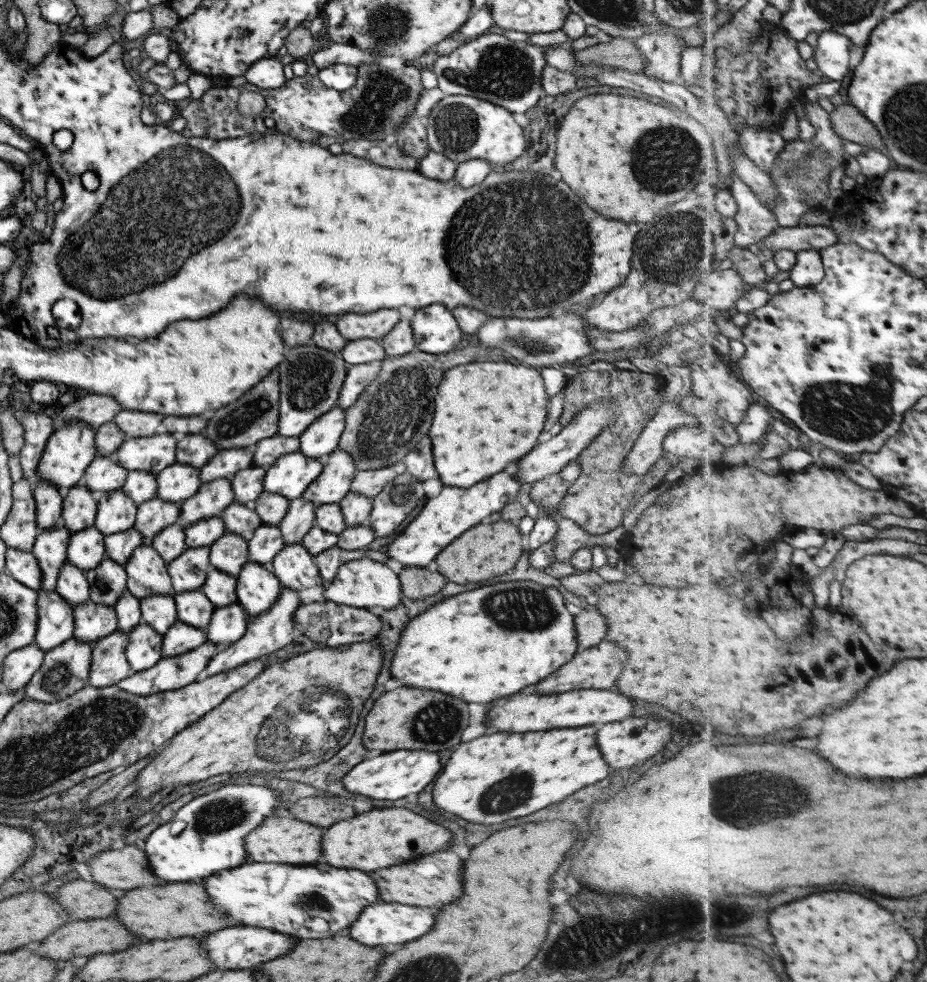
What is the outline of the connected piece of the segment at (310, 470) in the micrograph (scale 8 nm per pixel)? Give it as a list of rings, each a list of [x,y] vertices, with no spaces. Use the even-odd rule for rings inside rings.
[[[298,450],[279,456],[263,475],[263,491],[279,494],[288,500],[299,498],[307,485],[319,476],[321,458],[307,458]]]

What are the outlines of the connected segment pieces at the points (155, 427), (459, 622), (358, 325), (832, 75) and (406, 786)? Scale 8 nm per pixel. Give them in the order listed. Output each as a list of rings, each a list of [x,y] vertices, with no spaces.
[[[135,410],[117,411],[112,422],[117,430],[123,432],[125,439],[151,436],[160,431],[160,423],[163,417],[151,412],[137,412]]]
[[[499,580],[499,583],[491,586],[445,598],[443,602],[437,602],[419,616],[411,618],[401,630],[401,638],[393,650],[395,658],[391,660],[389,674],[391,678],[399,680],[401,686],[437,690],[463,702],[491,702],[539,682],[561,664],[571,660],[575,652],[572,624],[573,617],[566,610],[557,589],[529,580]]]
[[[377,309],[365,314],[347,312],[337,319],[335,326],[345,341],[363,337],[379,340],[398,323],[399,318],[397,309]]]
[[[825,30],[820,33],[811,59],[816,71],[820,70],[831,81],[846,83],[853,72],[849,69],[850,42],[852,41],[848,36],[841,34],[841,32],[835,32],[835,30]]]
[[[393,750],[355,764],[341,778],[341,784],[347,788],[347,792],[353,792],[357,796],[367,796],[373,800],[397,800],[401,796],[421,792],[421,788],[429,784],[437,772],[439,772],[437,754],[425,750]]]

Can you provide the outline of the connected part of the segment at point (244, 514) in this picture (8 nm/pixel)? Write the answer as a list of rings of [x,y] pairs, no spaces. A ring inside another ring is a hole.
[[[233,500],[223,509],[220,516],[225,526],[224,532],[239,534],[245,541],[251,538],[253,530],[261,524],[261,520],[248,504],[239,504]]]

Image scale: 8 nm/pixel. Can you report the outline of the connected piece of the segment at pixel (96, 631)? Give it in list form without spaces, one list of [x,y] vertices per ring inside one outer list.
[[[85,600],[83,604],[73,607],[72,618],[74,621],[72,638],[75,641],[87,642],[89,646],[117,630],[113,608],[93,604],[91,600]]]

